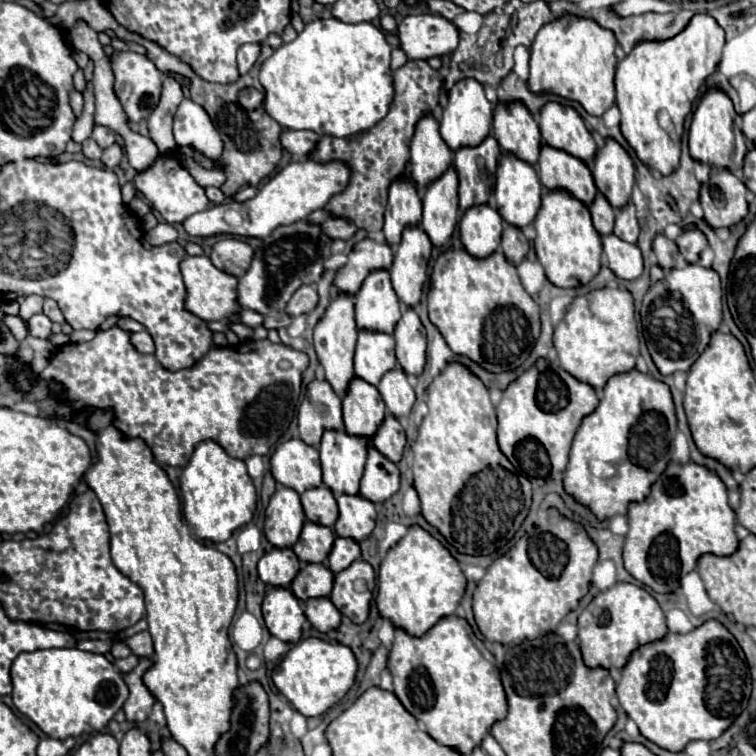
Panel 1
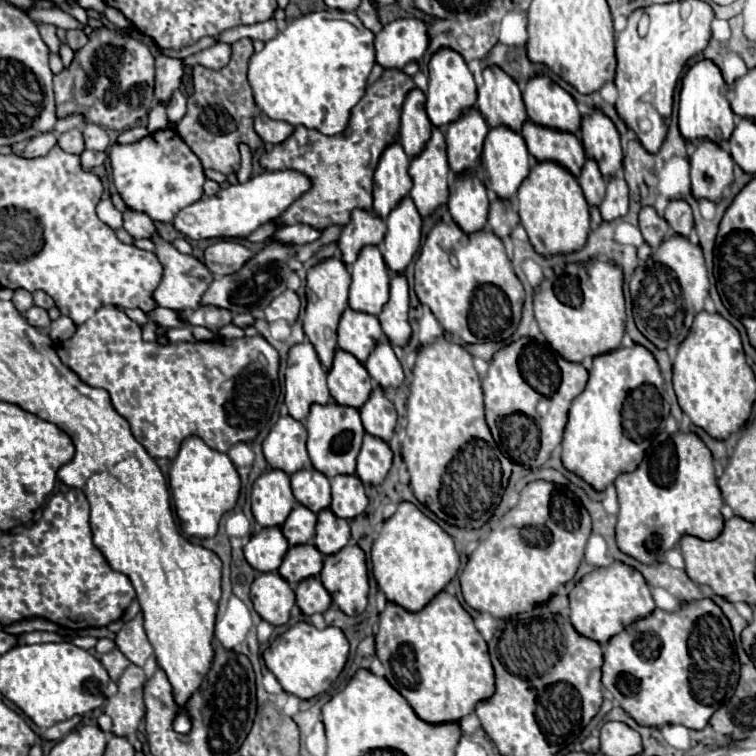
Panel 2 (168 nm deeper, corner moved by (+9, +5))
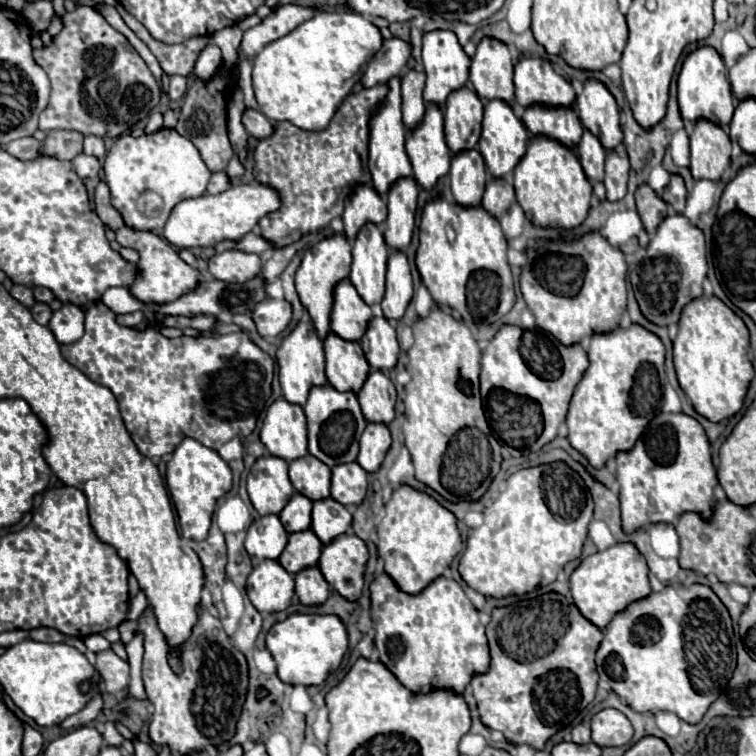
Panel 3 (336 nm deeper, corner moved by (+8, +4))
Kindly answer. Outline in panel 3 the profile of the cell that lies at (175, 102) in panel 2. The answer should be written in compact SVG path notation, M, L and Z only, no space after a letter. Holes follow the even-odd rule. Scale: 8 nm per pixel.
M180 75L170 77L170 83L168 83L168 97L170 97L172 101L180 101L180 99L184 97L184 93L186 93L186 85L188 85L186 77L180 77Z

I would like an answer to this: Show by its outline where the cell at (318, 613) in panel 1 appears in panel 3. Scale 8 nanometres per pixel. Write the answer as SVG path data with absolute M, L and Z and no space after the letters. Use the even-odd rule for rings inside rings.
M308 567L296 575L296 595L302 605L318 607L330 597L330 585L318 567Z

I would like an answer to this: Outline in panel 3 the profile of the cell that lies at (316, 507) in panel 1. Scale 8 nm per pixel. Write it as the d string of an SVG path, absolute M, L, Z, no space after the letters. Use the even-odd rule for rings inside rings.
M312 455L290 463L290 481L294 489L310 501L330 497L330 467Z

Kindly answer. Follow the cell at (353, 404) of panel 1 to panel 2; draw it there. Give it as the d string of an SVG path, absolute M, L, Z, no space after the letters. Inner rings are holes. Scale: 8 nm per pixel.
M335 350L327 384L337 404L353 404L353 408L361 408L373 390L365 366L345 350Z

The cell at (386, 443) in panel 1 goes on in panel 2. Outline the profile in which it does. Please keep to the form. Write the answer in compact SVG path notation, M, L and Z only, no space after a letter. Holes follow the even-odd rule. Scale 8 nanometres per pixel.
M381 386L373 388L369 400L361 406L359 412L361 412L363 426L369 434L381 440L391 440L397 414L393 402L385 396L385 390Z

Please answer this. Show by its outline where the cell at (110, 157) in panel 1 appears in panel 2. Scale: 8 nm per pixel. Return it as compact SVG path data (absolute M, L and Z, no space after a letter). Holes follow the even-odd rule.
M85 150L85 152L81 152L81 166L85 168L85 170L91 170L91 168L95 168L95 166L101 166L101 164L105 164L105 160L107 160L107 154L105 152L93 152L93 150Z

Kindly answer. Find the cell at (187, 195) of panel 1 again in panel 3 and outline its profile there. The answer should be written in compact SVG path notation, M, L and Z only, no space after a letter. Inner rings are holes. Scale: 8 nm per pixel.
M160 129L142 137L120 135L104 161L104 181L110 187L112 205L122 213L126 225L156 233L164 229L172 209L180 201L206 193L210 175L212 173L206 169L206 163L202 161L194 143L182 137L176 129ZM144 191L154 191L162 197L162 209L154 217L146 217L142 211L138 211L138 199Z

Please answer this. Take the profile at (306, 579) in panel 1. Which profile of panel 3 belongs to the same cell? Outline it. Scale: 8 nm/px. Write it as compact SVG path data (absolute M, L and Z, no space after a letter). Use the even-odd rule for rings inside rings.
M302 531L302 533L292 533L288 539L286 549L280 555L280 565L290 573L296 575L298 571L306 567L316 567L318 557L322 553L322 543L314 535L314 531Z

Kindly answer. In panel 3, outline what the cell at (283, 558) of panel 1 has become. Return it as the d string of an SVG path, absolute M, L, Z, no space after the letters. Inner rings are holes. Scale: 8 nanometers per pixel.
M266 515L254 521L246 535L246 551L256 559L278 559L286 547L288 533L278 515Z

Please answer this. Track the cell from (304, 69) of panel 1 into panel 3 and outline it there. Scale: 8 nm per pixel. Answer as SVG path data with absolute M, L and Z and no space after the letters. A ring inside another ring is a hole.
M316 13L252 59L252 85L260 111L272 121L290 121L306 131L326 129L382 41L378 27L360 13Z

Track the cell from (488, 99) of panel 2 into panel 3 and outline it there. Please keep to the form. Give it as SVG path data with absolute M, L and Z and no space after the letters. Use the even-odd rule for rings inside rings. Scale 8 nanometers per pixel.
M482 39L470 65L470 81L480 99L502 99L514 107L514 61L508 45Z

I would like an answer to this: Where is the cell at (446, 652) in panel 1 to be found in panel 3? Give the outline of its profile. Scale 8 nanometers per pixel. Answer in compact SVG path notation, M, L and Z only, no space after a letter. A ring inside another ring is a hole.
M380 573L370 585L370 591L376 629L374 645L380 653L380 661L408 691L414 695L438 689L464 693L474 675L488 673L490 653L484 625L456 581L438 577L420 595L406 595L386 573Z

